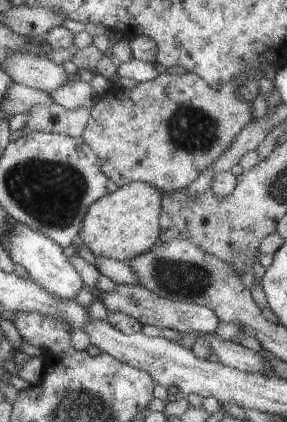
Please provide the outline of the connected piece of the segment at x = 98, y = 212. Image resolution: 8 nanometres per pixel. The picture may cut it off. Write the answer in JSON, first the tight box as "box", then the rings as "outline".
{"box":[78,182,163,261],"outline":[[[132,182],[98,198],[84,216],[78,236],[97,258],[130,261],[159,242],[163,194],[149,184]]]}

